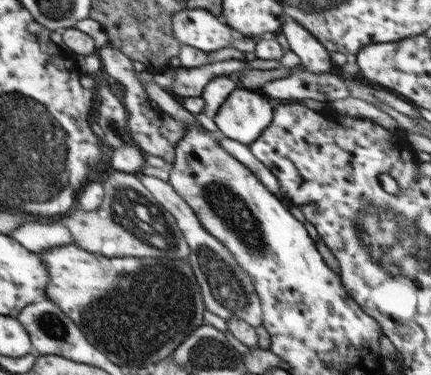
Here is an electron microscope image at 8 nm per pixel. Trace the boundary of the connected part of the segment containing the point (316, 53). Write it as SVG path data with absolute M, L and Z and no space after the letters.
M287 19L282 25L290 50L300 57L300 63L313 74L330 74L333 62L327 48L300 23Z

